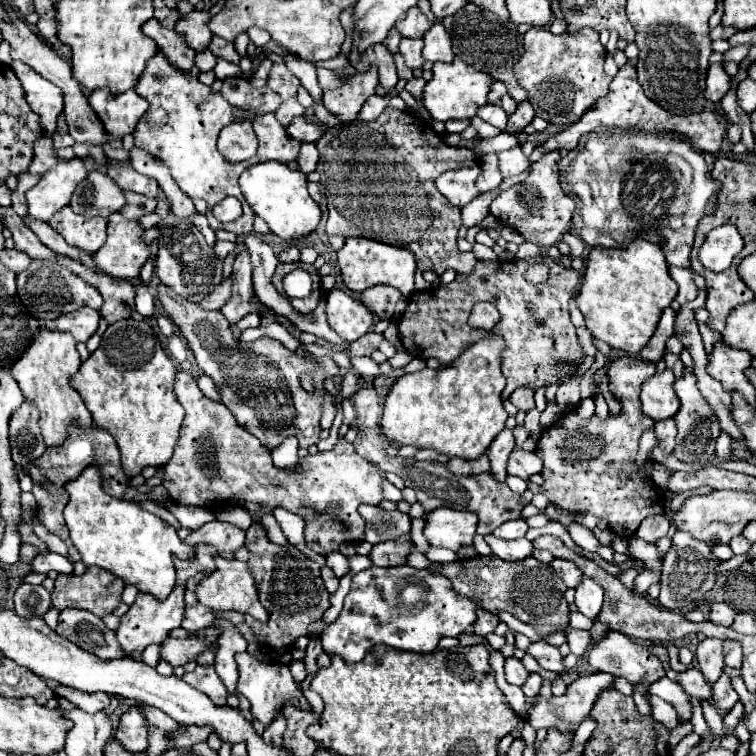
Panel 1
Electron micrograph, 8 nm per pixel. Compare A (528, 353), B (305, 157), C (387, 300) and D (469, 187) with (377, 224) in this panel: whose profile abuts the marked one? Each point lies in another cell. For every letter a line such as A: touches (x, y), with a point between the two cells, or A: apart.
A: touches (470, 271)
B: touches (318, 156)
C: apart
D: touches (446, 171)

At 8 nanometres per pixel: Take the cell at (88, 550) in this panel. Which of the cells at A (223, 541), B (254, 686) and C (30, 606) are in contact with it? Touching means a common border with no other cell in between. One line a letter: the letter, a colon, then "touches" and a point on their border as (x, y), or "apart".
A: touches (188, 544)
B: apart
C: apart

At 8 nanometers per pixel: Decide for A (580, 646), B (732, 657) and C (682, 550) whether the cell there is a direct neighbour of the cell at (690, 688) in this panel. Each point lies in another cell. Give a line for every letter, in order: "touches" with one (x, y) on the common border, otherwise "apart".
A: apart
B: apart
C: apart

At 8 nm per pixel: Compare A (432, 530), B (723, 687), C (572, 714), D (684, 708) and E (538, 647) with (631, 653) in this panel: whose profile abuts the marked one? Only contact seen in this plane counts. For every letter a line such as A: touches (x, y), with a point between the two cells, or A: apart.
A: apart
B: apart
C: touches (604, 671)
D: touches (655, 682)
E: apart

